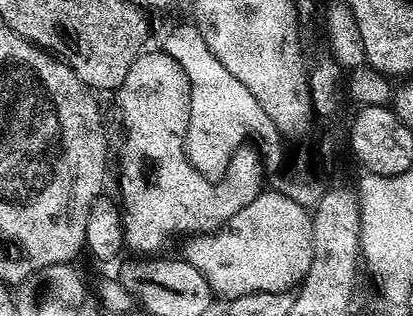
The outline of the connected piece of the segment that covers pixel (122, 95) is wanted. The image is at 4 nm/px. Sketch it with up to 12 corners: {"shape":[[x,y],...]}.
{"shape":[[161,49],[115,95],[124,246],[226,226],[187,157],[191,86]]}

